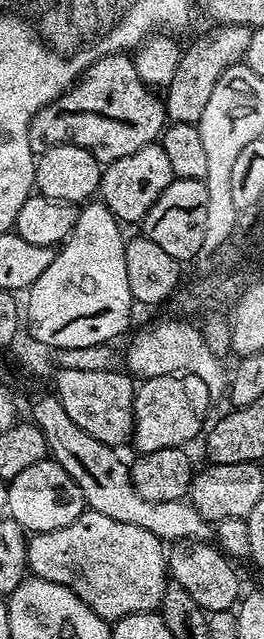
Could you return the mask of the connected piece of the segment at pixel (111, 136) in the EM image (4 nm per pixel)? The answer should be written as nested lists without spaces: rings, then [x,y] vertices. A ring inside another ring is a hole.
[[[129,54],[109,55],[93,63],[59,99],[53,99],[47,107],[39,109],[30,122],[28,145],[36,157],[48,147],[75,143],[88,149],[100,164],[120,161],[120,157],[136,153],[136,149],[161,136],[166,109],[163,100],[154,95],[157,94],[136,73]]]

